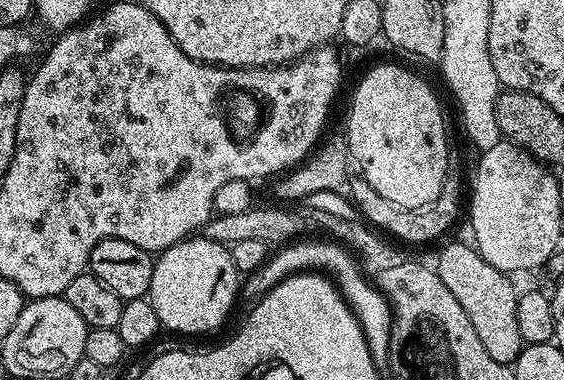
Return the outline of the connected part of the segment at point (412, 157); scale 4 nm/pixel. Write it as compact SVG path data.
M376 64L357 82L348 108L346 152L352 160L356 159L362 179L370 182L386 202L399 208L426 208L433 204L446 178L449 147L440 100L422 77L400 64Z

